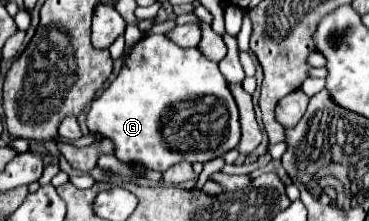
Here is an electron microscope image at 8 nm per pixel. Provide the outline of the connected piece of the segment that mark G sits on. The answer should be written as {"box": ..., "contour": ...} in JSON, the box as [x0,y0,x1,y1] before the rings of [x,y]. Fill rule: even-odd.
{"box":[86,34,240,172],"contour":[[[162,34],[144,36],[130,50],[130,58],[122,66],[118,78],[92,102],[86,124],[90,130],[100,132],[114,142],[118,160],[140,160],[140,164],[158,172],[164,172],[178,162],[204,164],[212,158],[224,156],[240,144],[238,108],[222,72],[218,70],[218,64],[206,60],[198,52],[198,48],[180,48]],[[178,106],[190,106],[190,112],[166,114],[168,110],[174,110]]]}

